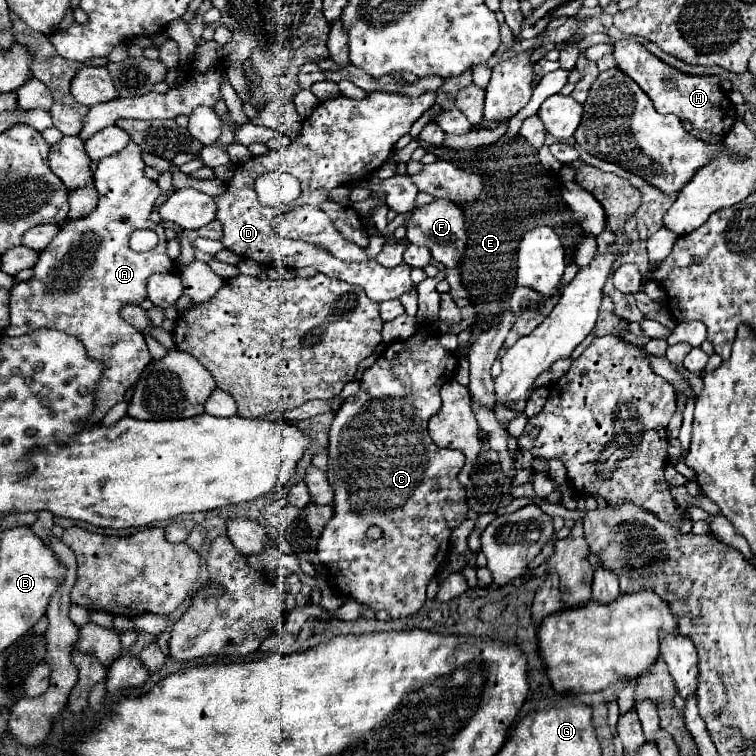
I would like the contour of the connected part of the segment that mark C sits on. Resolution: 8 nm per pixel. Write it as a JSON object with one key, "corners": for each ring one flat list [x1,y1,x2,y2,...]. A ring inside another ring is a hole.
{"corners":[[427,326,425,328,419,328,413,336,409,336,407,340,401,340,401,342,391,342,385,352,381,352,381,356,377,358,377,362,373,366,369,366,361,378,361,386,359,386,359,392,351,398,347,398,341,408,335,412,335,418,333,418,333,424,331,424,331,430,329,430,329,482,331,486,335,488,335,504,333,504,333,518,327,522,327,526,323,528,323,534,319,538,319,544,317,544,317,556,321,562,325,564,335,564,339,568,341,574,337,574,335,582,337,586,341,588,339,592,341,594,349,594,351,598,355,598,357,602,361,604,367,604,371,606,375,612,377,610,387,610,393,618,407,618,407,616,413,616,415,612,421,610,421,606,425,604,425,588,427,588,427,582,435,576,439,564,443,562,443,558,449,554,449,536,451,532,467,518,467,500,465,500,465,488,459,484,457,476,461,472,461,468,465,466,465,454,459,452,459,450,451,450,451,448,439,448,431,438,429,438,429,432,427,432,427,422,433,414,439,412,441,408,441,398,439,398,439,390,445,382,453,380,453,374,455,374,455,368,457,368,457,356,455,352,449,352,445,350,439,340,437,340,437,330,433,326],[367,406,377,406,381,410,379,416,373,416,371,410,365,408],[371,526,379,526,383,536,379,540,369,540,367,538,367,528]]}

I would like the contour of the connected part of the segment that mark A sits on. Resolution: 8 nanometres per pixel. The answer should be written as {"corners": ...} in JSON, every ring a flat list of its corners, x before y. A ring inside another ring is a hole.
{"corners":[[129,142,121,152,99,160,97,170,93,174,97,182,97,192,99,192,97,208,83,218,65,220,59,226,59,232,49,242,47,250,39,252,39,260,33,266,33,278,17,284,11,290,11,298,9,298,11,324,7,326,3,336,25,336,37,328,61,330,81,340,89,358,103,362,103,374,95,388,95,410,91,418,87,418,87,426,101,422,107,410,125,398,125,392,137,382,141,370,151,362,151,354,147,350,145,338,129,322,121,318,121,308,125,304,139,306,147,298,147,278,151,274,175,270,175,260,171,260,165,250,167,238,165,238,163,226,151,220,151,208,155,200,159,198,161,188,157,180,149,180,143,170,145,170,145,162,141,158,141,150,133,142],[139,228,149,228,157,232,159,244,151,252,139,254,129,248,129,236]]}

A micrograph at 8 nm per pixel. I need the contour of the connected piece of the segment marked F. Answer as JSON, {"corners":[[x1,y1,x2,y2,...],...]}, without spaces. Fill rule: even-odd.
{"corners":[[433,200,431,204,425,206,417,206,407,224,407,240,411,240,417,246,427,246,431,250,431,256,441,262,445,268,455,268,459,258,465,252,465,244,467,244,467,232,465,232,465,220,463,220,463,212,461,208,451,202,451,200]]}

